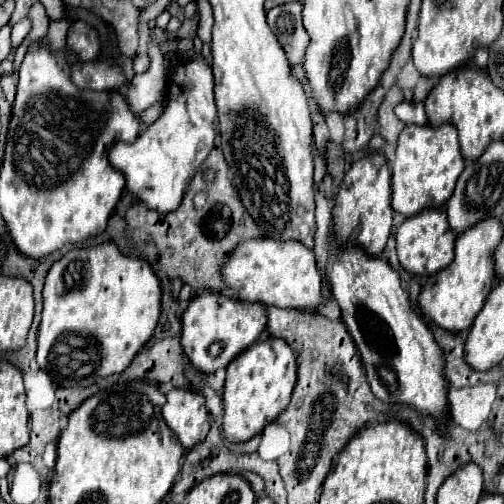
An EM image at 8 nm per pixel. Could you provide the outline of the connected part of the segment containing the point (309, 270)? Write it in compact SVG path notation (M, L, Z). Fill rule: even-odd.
M266 236L242 240L222 264L220 276L236 292L240 302L262 302L266 306L300 310L318 308L326 302L326 296L320 292L322 282L316 254L298 240L274 240Z

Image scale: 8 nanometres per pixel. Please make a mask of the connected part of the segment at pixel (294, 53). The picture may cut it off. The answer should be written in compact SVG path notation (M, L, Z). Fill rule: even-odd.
M286 2L278 4L268 12L268 26L284 48L288 62L300 64L304 60L304 50L308 46L308 34L302 26L302 4Z

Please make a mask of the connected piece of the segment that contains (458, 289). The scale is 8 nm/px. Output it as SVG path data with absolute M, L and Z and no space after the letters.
M482 220L478 228L470 228L470 232L462 232L456 238L454 246L454 260L448 268L428 278L426 286L418 296L418 304L422 314L426 314L434 324L448 332L462 332L468 330L484 306L486 296L494 284L494 260L492 252L502 238L502 224L500 220Z

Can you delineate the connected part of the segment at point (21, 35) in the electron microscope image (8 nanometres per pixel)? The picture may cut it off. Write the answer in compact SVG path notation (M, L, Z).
M30 18L20 20L20 22L12 28L12 50L18 48L18 46L24 42L24 38L30 34L30 30L32 30L32 20L30 20Z

